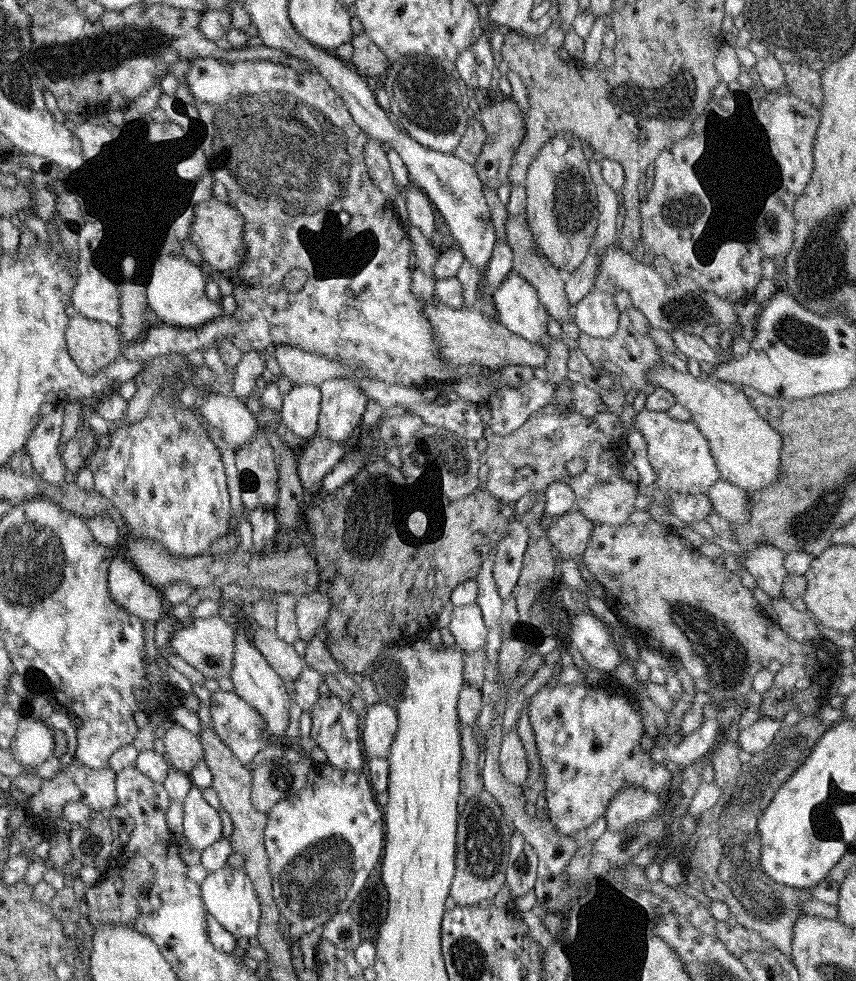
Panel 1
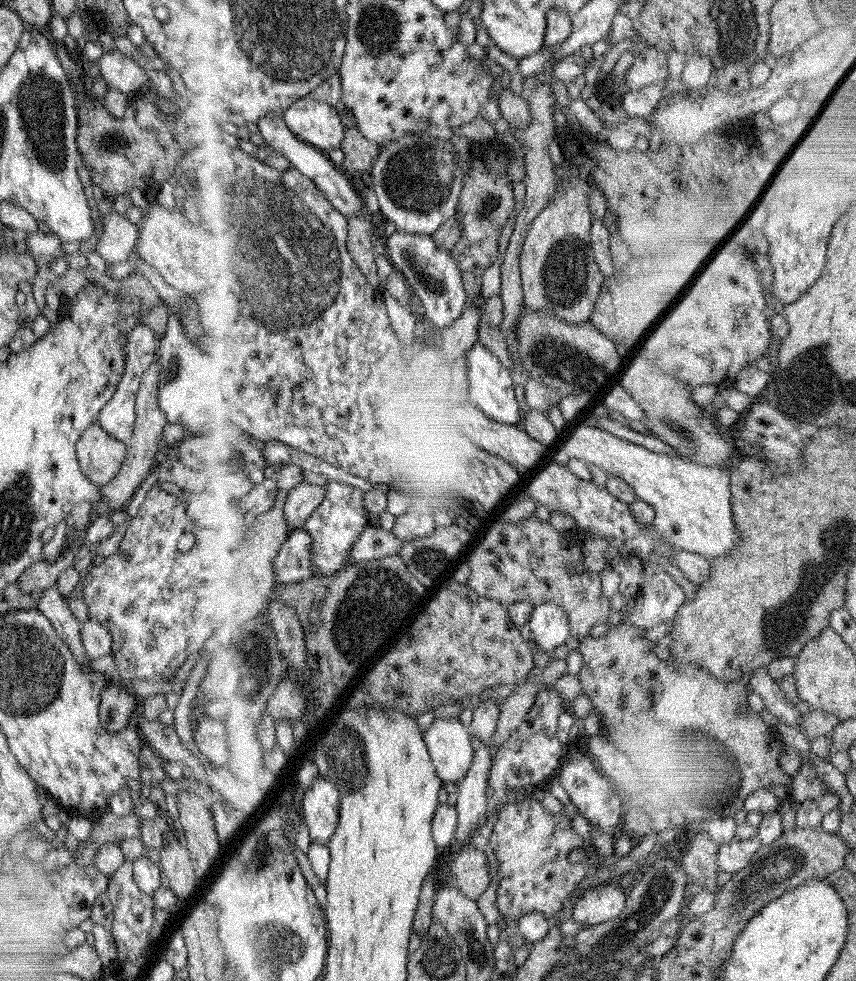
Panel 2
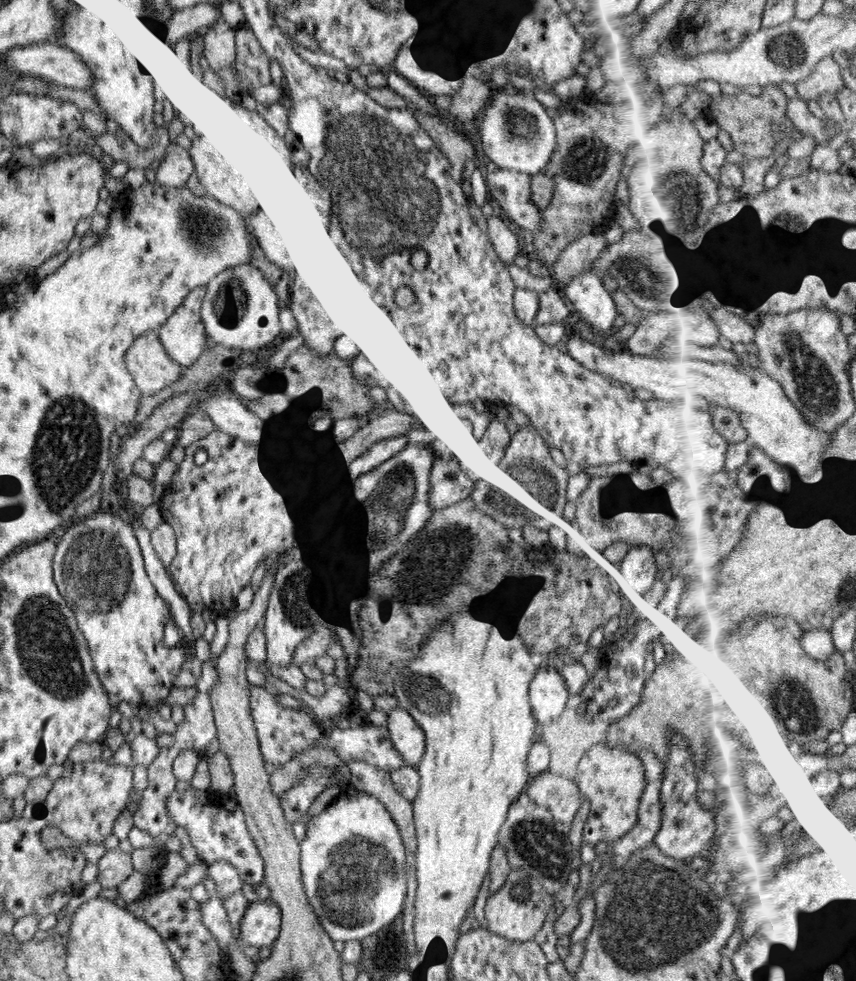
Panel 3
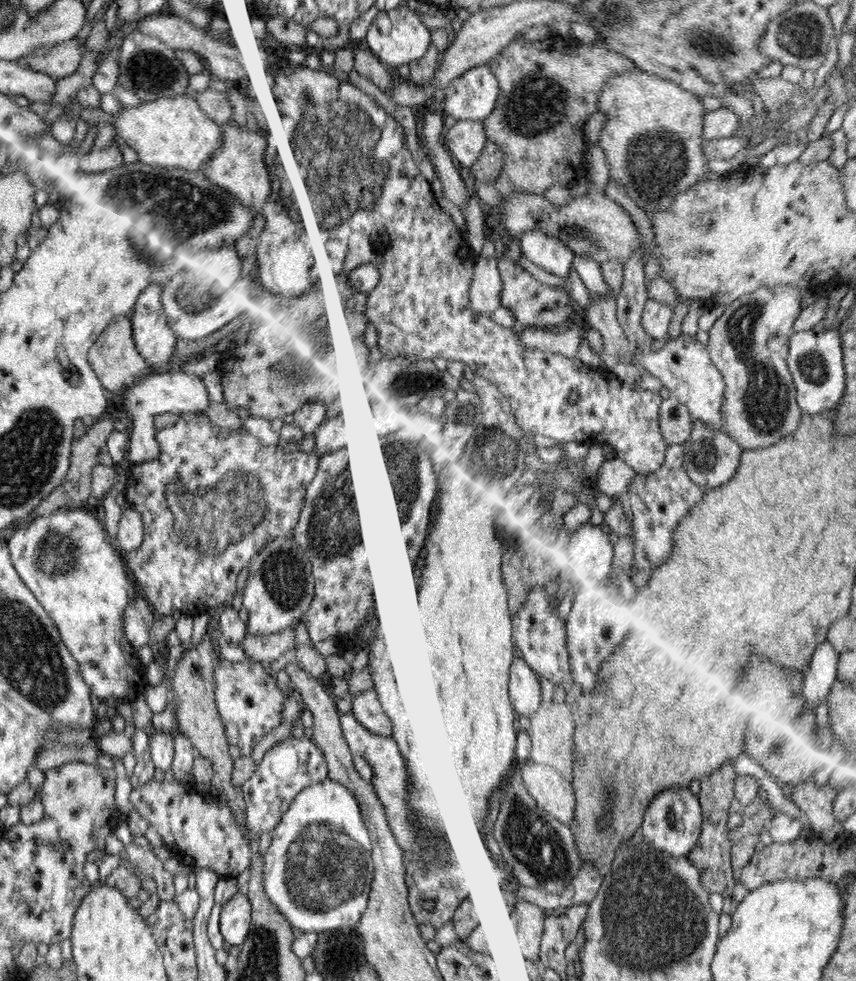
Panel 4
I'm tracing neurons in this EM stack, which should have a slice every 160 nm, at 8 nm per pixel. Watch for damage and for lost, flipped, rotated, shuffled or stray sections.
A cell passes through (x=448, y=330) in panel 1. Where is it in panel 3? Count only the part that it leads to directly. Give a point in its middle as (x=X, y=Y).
(x=774, y=425)

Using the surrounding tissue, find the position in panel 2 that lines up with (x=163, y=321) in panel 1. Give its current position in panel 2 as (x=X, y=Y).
(x=178, y=440)

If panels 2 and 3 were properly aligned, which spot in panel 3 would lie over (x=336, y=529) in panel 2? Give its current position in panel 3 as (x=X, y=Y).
(x=405, y=482)

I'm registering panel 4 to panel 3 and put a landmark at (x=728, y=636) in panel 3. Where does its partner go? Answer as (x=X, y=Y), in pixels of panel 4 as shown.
(x=702, y=644)

